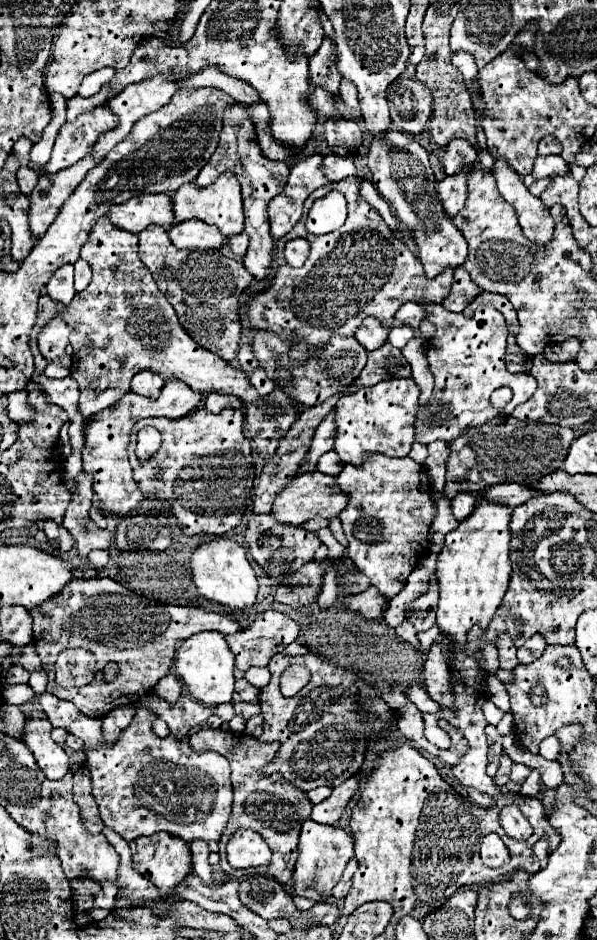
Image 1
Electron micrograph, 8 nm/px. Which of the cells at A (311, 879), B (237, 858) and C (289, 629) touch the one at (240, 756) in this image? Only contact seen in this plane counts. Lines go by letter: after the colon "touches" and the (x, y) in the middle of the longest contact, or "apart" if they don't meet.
A: touches (296, 850)
B: touches (261, 836)
C: apart

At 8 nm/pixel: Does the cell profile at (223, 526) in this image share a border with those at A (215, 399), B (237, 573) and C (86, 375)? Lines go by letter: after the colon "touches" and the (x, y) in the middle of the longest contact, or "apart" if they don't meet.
A: touches (221, 409)
B: touches (215, 535)
C: touches (244, 429)

